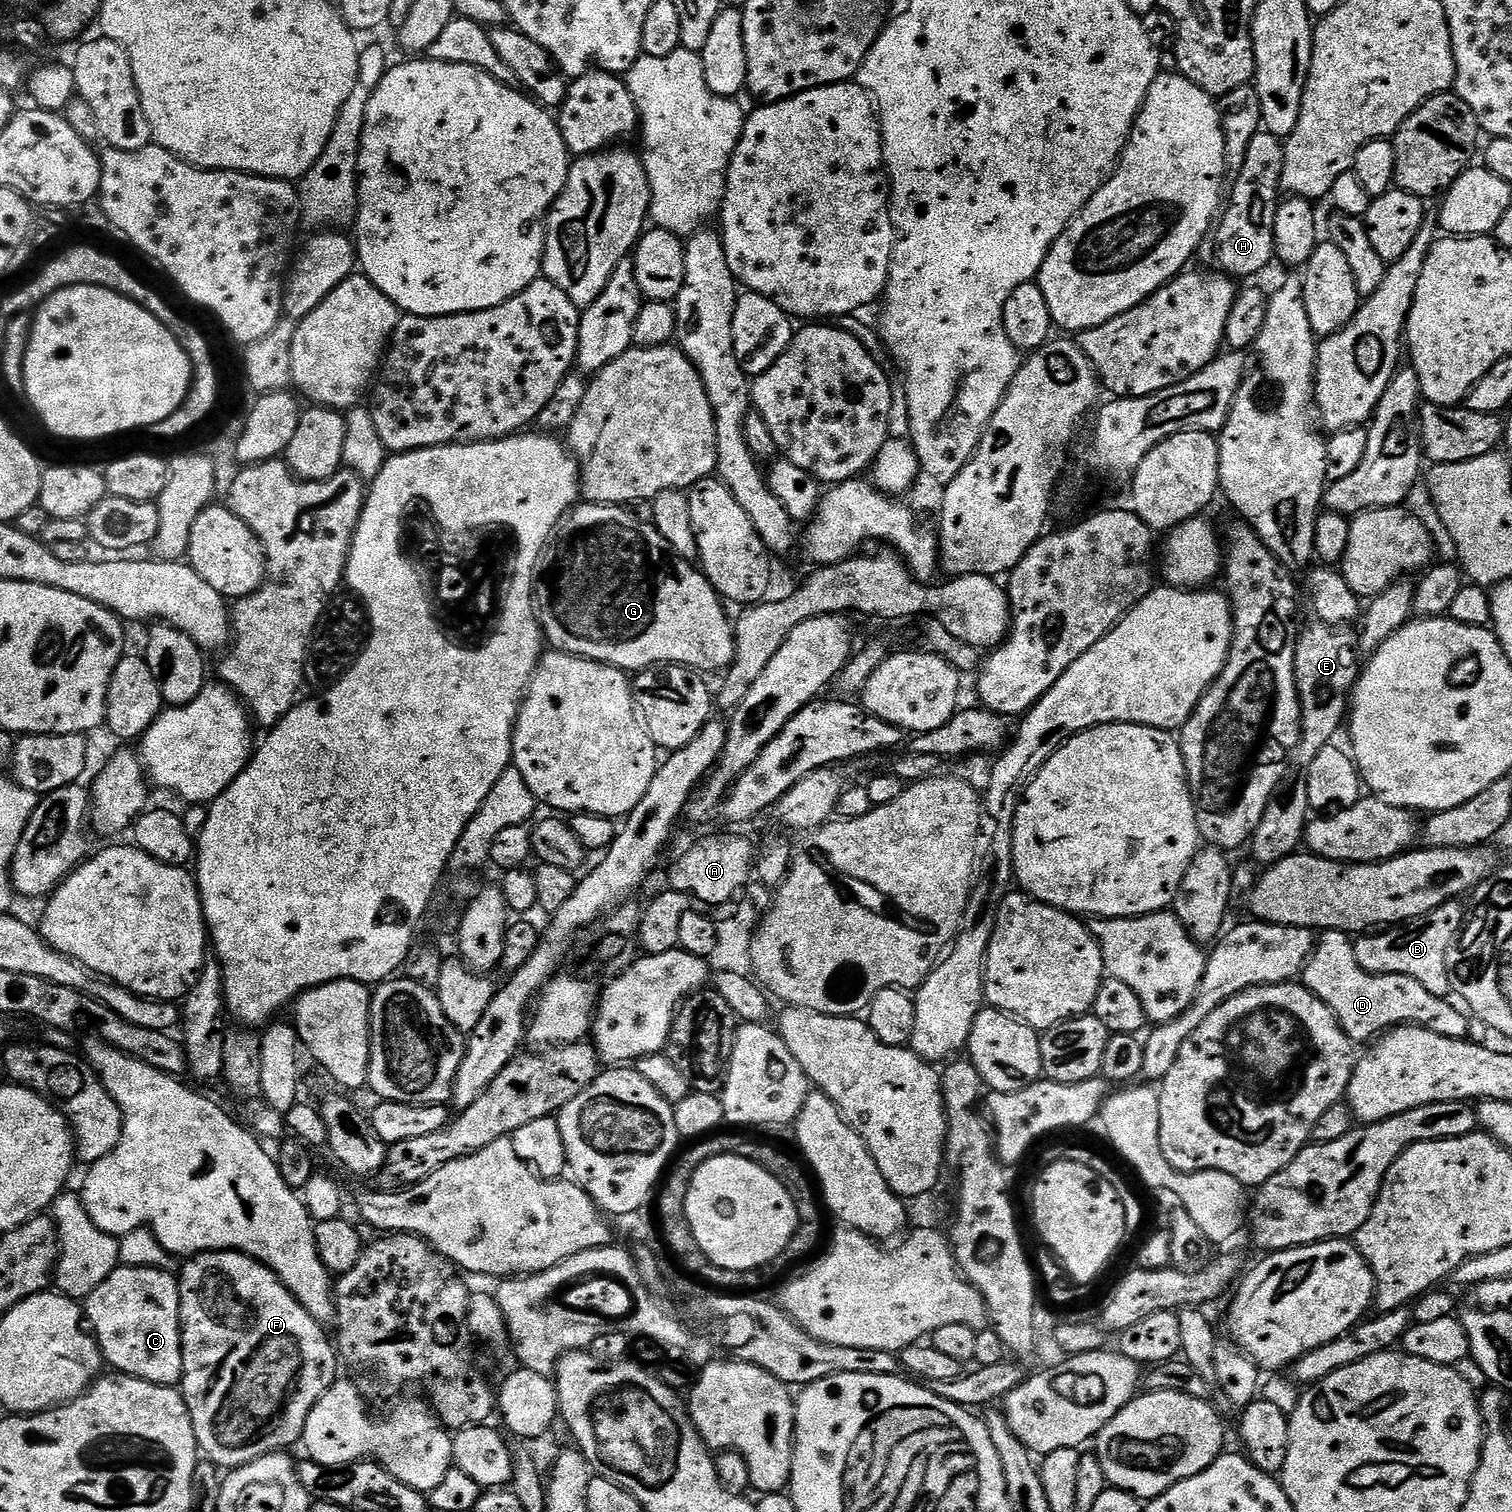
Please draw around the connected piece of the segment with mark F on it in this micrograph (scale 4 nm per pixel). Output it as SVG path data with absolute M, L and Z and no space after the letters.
M217 1250L214 1252L202 1252L199 1256L191 1257L188 1264L181 1272L178 1272L180 1285L180 1337L182 1338L182 1350L184 1351L184 1379L182 1381L182 1395L190 1422L194 1426L196 1446L201 1453L208 1455L207 1459L215 1464L217 1469L231 1470L241 1468L247 1464L253 1464L256 1459L270 1455L272 1452L283 1452L291 1449L291 1444L301 1443L306 1418L310 1418L310 1410L326 1394L326 1390L335 1384L338 1379L336 1364L338 1365L338 1353L333 1341L324 1333L325 1325L307 1312L290 1294L290 1290L274 1275L265 1265L255 1260L253 1256L245 1256L242 1252L231 1250Z

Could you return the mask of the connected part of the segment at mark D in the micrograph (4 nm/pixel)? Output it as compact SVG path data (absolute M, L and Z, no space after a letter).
M1324 930L1319 933L1312 956L1304 965L1302 983L1328 1007L1353 1042L1372 1042L1401 1026L1419 1026L1455 1040L1469 1035L1469 1017L1463 1011L1460 1013L1451 1004L1451 999L1430 994L1422 982L1414 982L1414 978L1406 978L1402 974L1377 974L1362 970L1354 954L1353 937L1346 932Z

